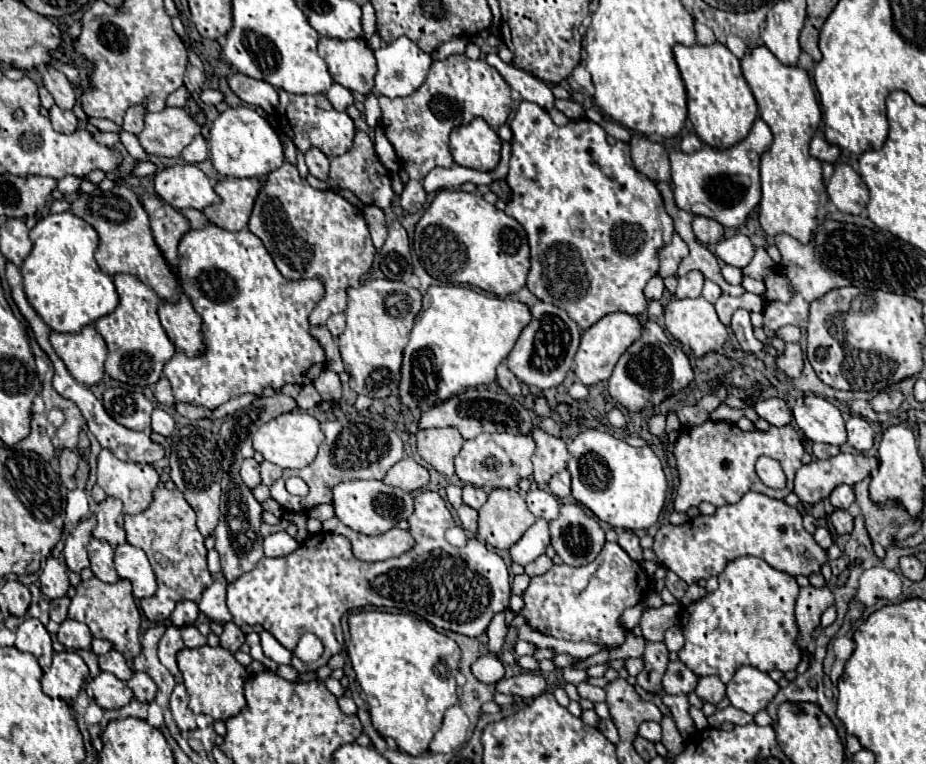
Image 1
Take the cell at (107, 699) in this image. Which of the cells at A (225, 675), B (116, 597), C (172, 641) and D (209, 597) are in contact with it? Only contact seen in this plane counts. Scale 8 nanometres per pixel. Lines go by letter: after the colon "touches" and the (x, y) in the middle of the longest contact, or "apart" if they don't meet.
A: apart
B: apart
C: apart
D: apart

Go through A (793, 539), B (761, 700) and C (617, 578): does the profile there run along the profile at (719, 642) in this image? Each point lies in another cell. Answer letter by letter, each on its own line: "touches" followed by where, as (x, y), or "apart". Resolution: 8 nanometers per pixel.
A: touches (759, 558)
B: touches (749, 666)
C: apart

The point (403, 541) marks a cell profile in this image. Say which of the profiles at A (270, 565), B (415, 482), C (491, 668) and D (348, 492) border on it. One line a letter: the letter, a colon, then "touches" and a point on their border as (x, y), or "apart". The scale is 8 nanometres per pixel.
A: touches (370, 561)
B: apart
C: apart
D: touches (359, 531)

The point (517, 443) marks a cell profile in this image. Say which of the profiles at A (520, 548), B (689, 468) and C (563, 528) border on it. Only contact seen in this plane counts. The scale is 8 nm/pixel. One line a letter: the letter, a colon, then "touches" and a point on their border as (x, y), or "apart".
A: apart
B: apart
C: apart

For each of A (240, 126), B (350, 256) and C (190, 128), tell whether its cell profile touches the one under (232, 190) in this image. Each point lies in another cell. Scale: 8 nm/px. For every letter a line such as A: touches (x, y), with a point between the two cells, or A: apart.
A: touches (243, 177)
B: touches (254, 202)
C: apart

